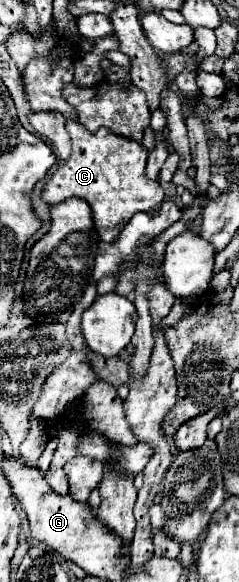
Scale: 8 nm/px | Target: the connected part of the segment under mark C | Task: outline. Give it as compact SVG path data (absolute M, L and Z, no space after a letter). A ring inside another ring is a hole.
M68 121L66 131L72 139L72 155L64 161L52 179L46 183L42 199L46 203L62 203L70 197L82 197L90 203L94 223L102 241L112 243L124 229L124 223L138 211L152 211L164 199L164 189L158 181L144 175L148 151L142 143L120 137L110 129L98 129L90 133L78 121Z

